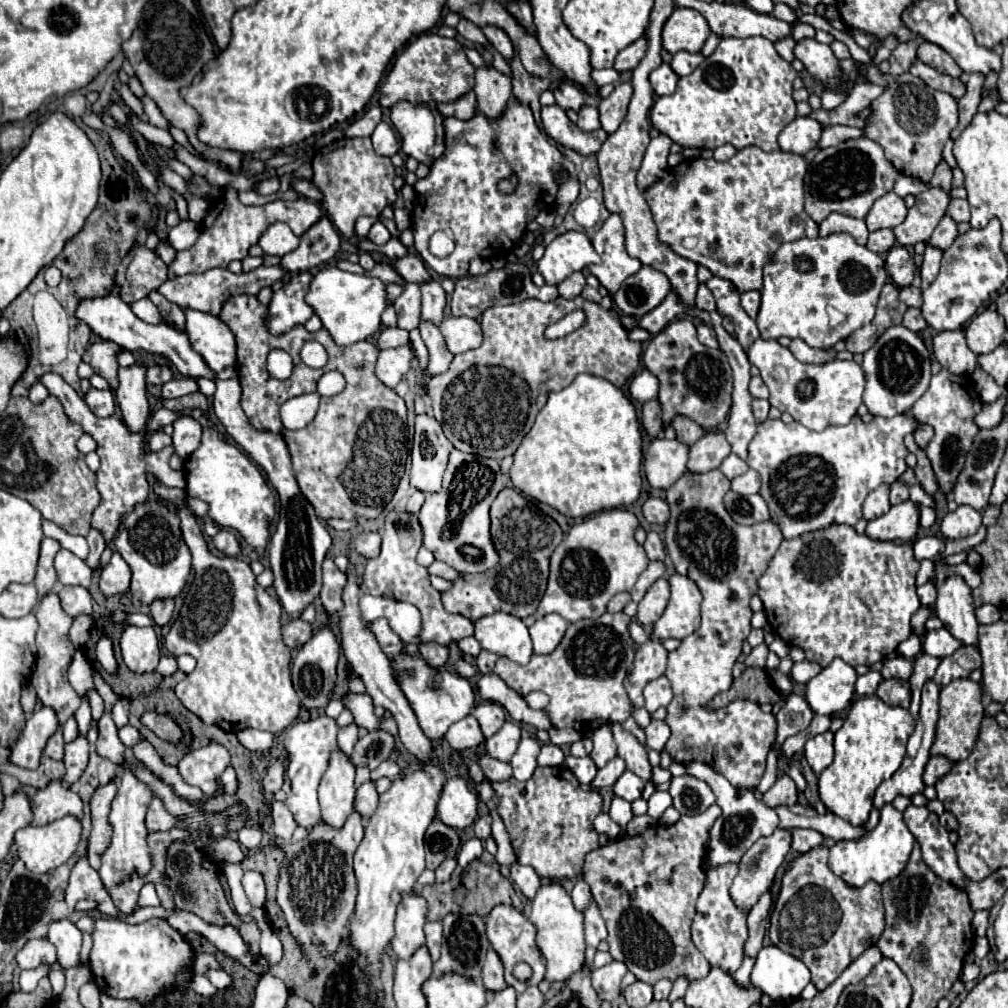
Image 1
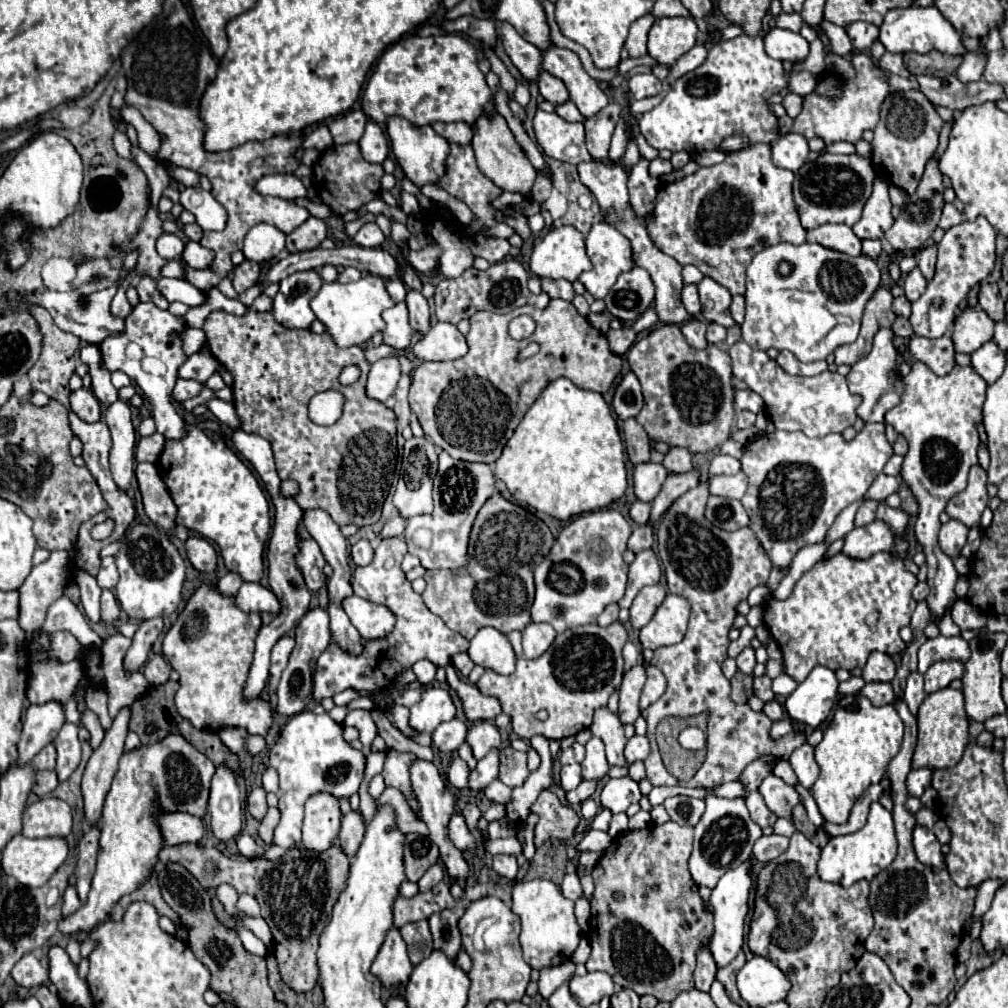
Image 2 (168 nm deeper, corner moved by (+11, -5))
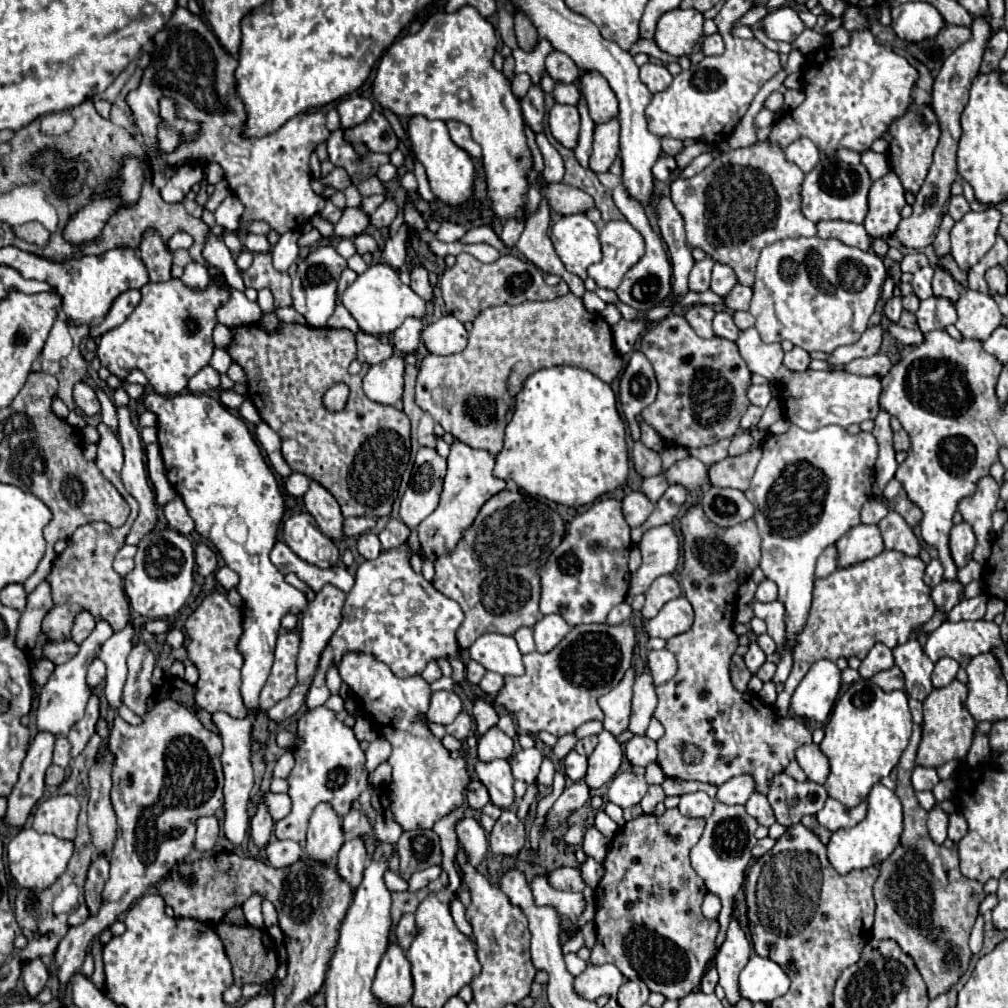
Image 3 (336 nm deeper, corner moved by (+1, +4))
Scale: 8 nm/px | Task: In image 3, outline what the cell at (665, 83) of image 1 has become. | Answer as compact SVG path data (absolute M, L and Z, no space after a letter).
M644 64L640 68L640 80L648 86L648 90L652 94L666 90L672 84L672 74L666 70L666 66L658 66L658 64Z

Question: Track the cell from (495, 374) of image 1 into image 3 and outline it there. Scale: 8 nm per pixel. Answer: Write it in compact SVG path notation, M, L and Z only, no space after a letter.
M568 292L566 296L548 302L524 302L518 306L504 304L484 310L474 320L474 328L468 332L468 346L462 352L450 356L428 354L422 358L416 380L416 404L456 440L468 444L470 448L488 450L496 456L502 450L504 428L510 422L514 410L514 394L508 390L508 376L518 362L524 362L524 366L530 370L576 366L596 374L604 382L612 382L622 372L622 360L614 350L612 328L608 322L600 314L586 310L582 300Z

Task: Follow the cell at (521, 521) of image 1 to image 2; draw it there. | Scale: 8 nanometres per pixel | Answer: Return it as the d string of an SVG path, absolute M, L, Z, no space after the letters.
M494 493L472 527L468 567L460 571L426 571L424 605L438 615L452 631L472 639L480 627L496 627L502 633L524 629L530 623L530 607L534 601L534 565L540 563L554 543L554 537L544 521L530 511L506 501Z

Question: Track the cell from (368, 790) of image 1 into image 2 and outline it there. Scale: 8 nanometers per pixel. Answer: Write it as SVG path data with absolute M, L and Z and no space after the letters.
M350 811L342 817L342 827L340 827L340 847L344 849L344 853L348 857L352 857L360 843L362 843L362 837L364 837L364 819L362 819L362 813L360 811Z

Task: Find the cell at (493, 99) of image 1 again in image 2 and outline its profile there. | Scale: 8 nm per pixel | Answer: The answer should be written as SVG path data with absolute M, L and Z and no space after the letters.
M494 109L494 119L486 119L486 115L482 115L482 119L478 119L478 123L474 123L472 133L474 133L472 147L476 153L478 169L488 179L492 179L494 185L498 185L500 189L520 191L522 195L530 195L530 189L532 189L534 179L536 179L536 169L526 159L526 155L522 153L522 147L516 143L512 131L508 129L506 121L496 113L496 109Z

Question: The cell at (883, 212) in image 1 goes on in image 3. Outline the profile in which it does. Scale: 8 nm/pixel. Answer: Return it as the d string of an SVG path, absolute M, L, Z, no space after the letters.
M888 172L870 186L868 194L868 214L864 228L872 238L882 238L894 234L900 222L900 210L906 204L904 188L894 172Z

